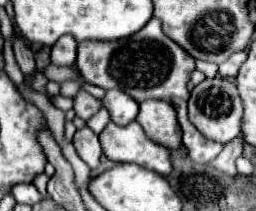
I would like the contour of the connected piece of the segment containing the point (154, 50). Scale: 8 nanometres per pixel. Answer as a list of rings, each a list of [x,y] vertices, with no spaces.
[[[151,18],[135,36],[119,42],[81,42],[79,44],[79,72],[85,82],[95,84],[103,90],[121,90],[133,96],[137,102],[149,98],[167,100],[177,110],[177,120],[183,130],[183,146],[187,148],[193,162],[207,164],[223,150],[223,144],[205,138],[187,118],[189,100],[189,74],[195,70],[195,60],[161,30],[161,22]]]

